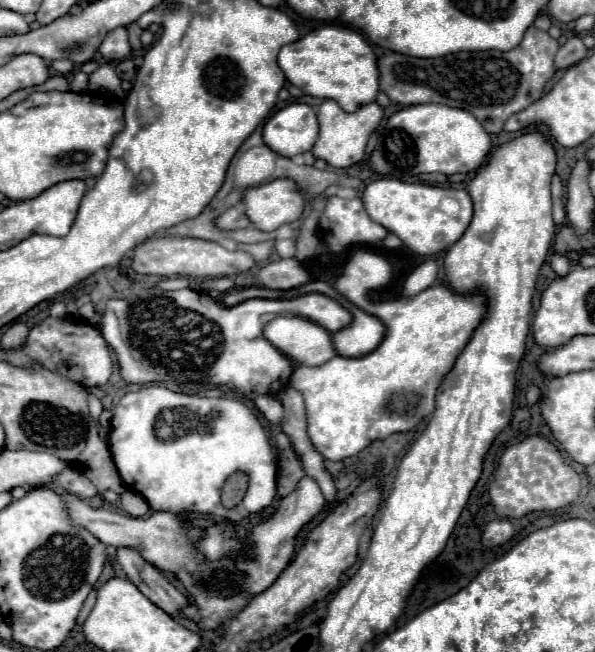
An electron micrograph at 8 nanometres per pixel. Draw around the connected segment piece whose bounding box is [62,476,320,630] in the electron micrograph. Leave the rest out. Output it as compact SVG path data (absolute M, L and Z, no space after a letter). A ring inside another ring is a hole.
M306 476L300 480L290 496L280 500L278 512L274 516L256 524L246 534L246 542L250 544L250 548L242 552L242 556L252 556L254 560L240 558L238 568L224 568L224 558L208 562L202 550L196 546L198 540L204 536L204 530L180 524L176 512L152 512L144 518L132 518L126 514L110 512L106 508L92 508L76 494L66 492L62 494L62 500L74 526L86 528L102 544L110 544L114 548L136 548L146 562L172 574L188 592L188 606L182 608L182 614L194 620L200 630L220 628L224 622L242 612L254 596L272 586L294 554L294 536L308 520L312 520L320 512L320 488L314 478Z

